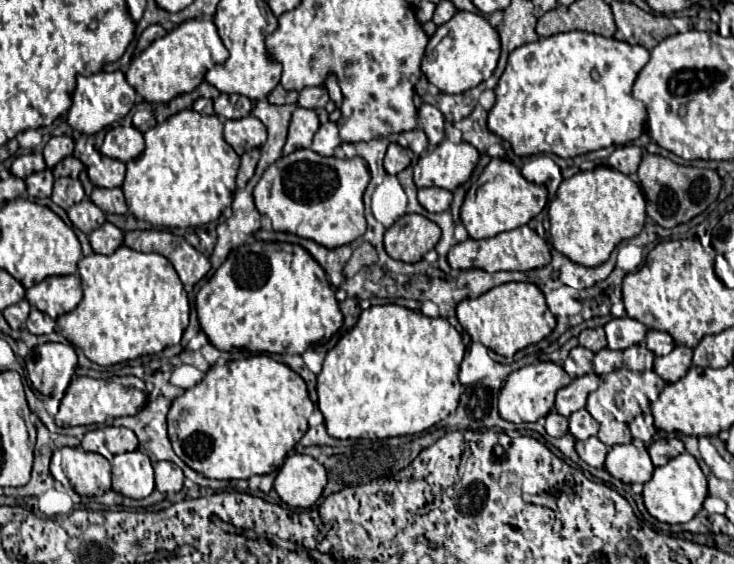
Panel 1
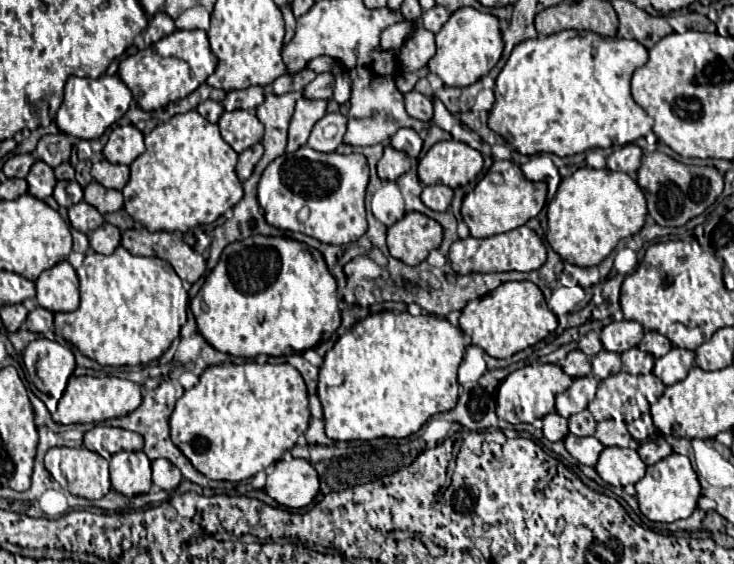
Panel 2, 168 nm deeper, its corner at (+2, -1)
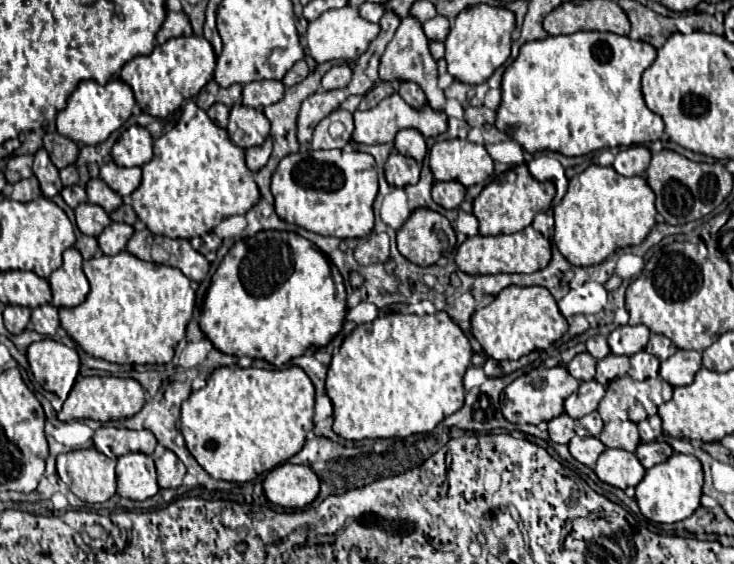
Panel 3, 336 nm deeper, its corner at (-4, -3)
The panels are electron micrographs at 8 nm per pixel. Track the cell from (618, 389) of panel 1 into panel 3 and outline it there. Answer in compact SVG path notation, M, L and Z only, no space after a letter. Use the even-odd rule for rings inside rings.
M625 375L609 383L597 412L605 424L613 420L631 420L639 432L638 424L658 412L654 401L659 401L661 405L672 395L673 387L660 376L637 381Z

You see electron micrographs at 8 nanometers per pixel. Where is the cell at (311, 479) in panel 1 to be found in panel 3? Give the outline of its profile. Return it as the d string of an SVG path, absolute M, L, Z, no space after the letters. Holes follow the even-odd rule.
M285 462L273 468L265 480L263 490L269 502L285 509L302 509L309 506L319 494L319 478L307 466Z

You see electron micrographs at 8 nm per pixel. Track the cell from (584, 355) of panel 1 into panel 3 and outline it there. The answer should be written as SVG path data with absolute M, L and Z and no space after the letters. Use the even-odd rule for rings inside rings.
M583 352L583 354L577 354L577 356L569 362L567 370L569 370L569 374L575 376L579 382L583 382L583 380L593 380L593 378L595 378L595 364L597 364L597 360L595 360L589 352Z

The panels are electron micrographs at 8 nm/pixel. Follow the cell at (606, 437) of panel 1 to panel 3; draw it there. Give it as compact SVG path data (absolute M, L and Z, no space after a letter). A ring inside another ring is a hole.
M621 420L607 422L599 440L607 448L623 448L627 452L635 452L637 444L641 442L639 432L637 432L635 424L631 424L631 420L627 420L627 422L621 422Z

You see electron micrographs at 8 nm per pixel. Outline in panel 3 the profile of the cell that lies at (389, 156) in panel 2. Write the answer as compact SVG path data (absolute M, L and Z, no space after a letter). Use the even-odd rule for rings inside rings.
M397 150L391 152L385 164L385 178L391 186L397 188L415 184L419 180L419 172L421 172L419 164L413 158L399 154Z

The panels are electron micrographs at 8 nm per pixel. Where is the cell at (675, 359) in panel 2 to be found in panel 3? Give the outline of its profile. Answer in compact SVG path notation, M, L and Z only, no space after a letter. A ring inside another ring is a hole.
M677 350L661 362L659 374L665 382L675 386L689 386L701 368L701 354L695 350Z

